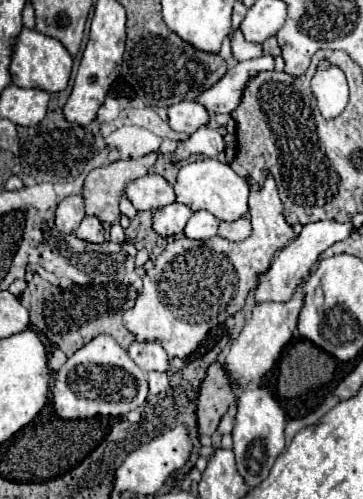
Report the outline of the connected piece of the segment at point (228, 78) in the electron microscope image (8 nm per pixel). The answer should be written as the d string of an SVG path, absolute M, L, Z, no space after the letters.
M260 56L248 62L236 62L228 68L228 72L208 90L196 96L196 102L202 104L212 114L230 114L232 108L240 102L240 88L244 88L244 80L248 76L256 76L256 72L274 70L272 56Z

